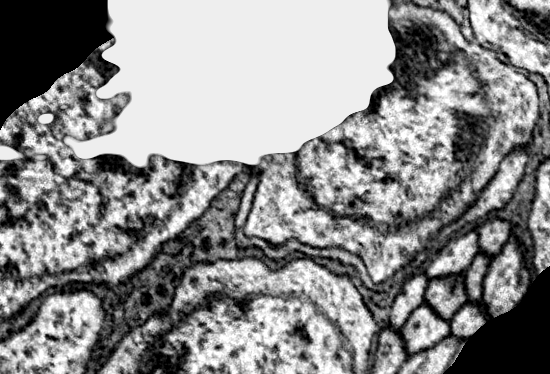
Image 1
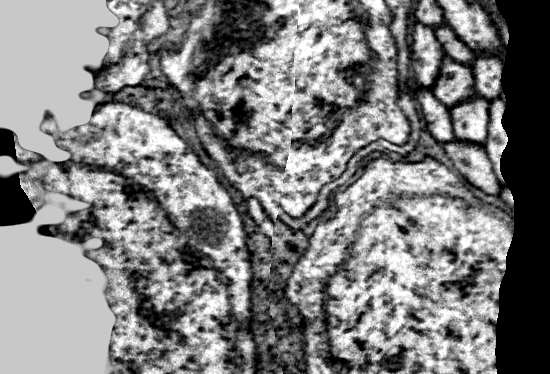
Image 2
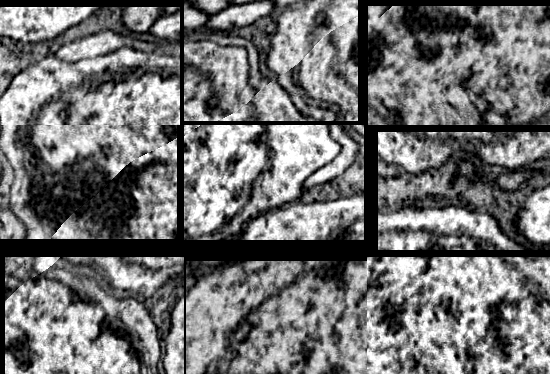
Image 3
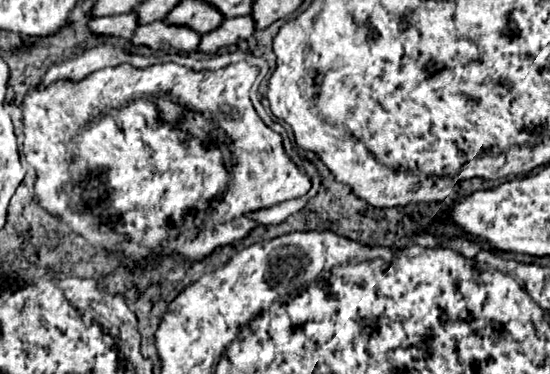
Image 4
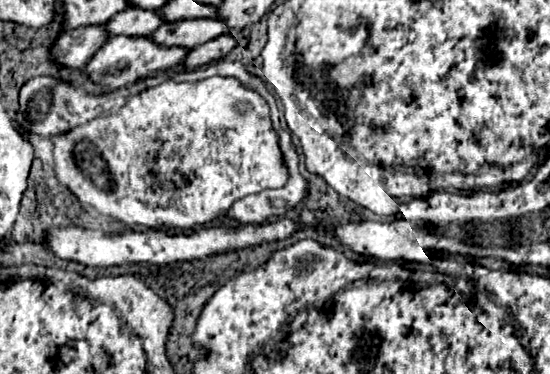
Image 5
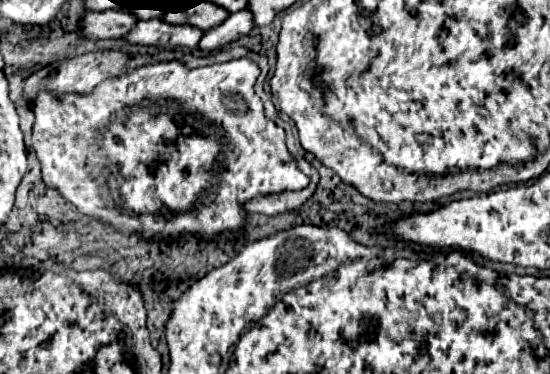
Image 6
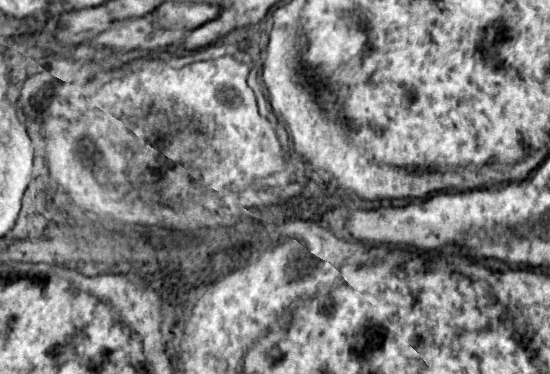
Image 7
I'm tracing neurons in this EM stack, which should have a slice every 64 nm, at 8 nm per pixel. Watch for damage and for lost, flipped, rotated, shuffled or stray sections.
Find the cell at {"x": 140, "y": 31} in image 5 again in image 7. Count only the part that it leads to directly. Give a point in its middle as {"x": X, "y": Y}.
{"x": 134, "y": 3}

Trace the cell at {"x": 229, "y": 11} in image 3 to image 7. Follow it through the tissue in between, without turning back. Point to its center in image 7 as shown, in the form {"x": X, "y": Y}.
{"x": 201, "y": 37}

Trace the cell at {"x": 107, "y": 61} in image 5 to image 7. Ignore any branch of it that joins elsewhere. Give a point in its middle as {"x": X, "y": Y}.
{"x": 126, "y": 34}

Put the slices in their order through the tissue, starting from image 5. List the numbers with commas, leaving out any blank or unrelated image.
5, 7, 6, 4, 2, 1, 3

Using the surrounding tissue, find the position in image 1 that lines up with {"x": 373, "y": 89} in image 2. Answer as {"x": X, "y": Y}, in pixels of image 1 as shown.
{"x": 399, "y": 221}

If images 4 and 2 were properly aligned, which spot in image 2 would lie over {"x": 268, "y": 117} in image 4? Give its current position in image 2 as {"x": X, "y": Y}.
{"x": 352, "y": 161}

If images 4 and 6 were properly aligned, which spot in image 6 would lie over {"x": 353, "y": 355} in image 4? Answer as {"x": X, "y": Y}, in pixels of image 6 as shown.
{"x": 348, "y": 363}

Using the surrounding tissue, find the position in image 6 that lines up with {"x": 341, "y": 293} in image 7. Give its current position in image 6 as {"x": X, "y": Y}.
{"x": 334, "y": 287}

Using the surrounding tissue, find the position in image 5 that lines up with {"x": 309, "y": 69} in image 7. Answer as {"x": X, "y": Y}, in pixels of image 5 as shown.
{"x": 309, "y": 67}

